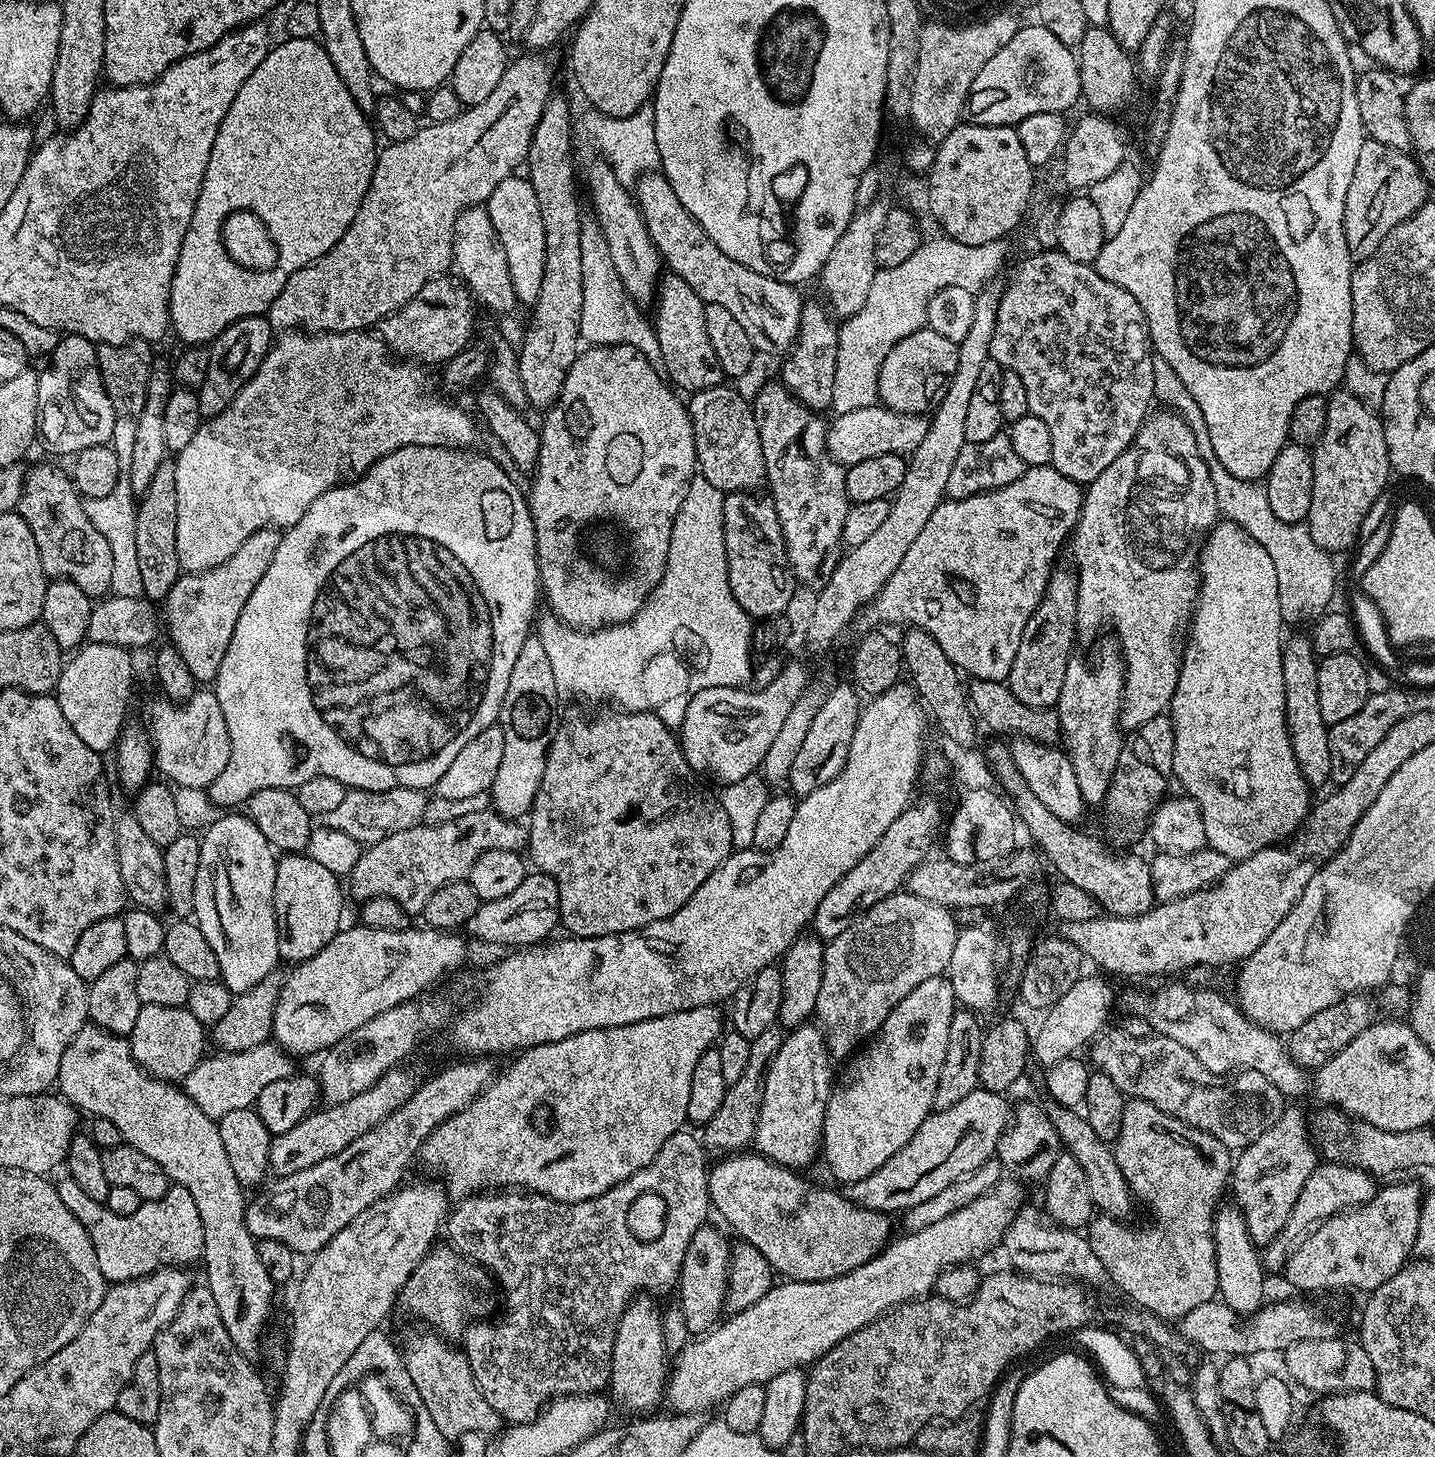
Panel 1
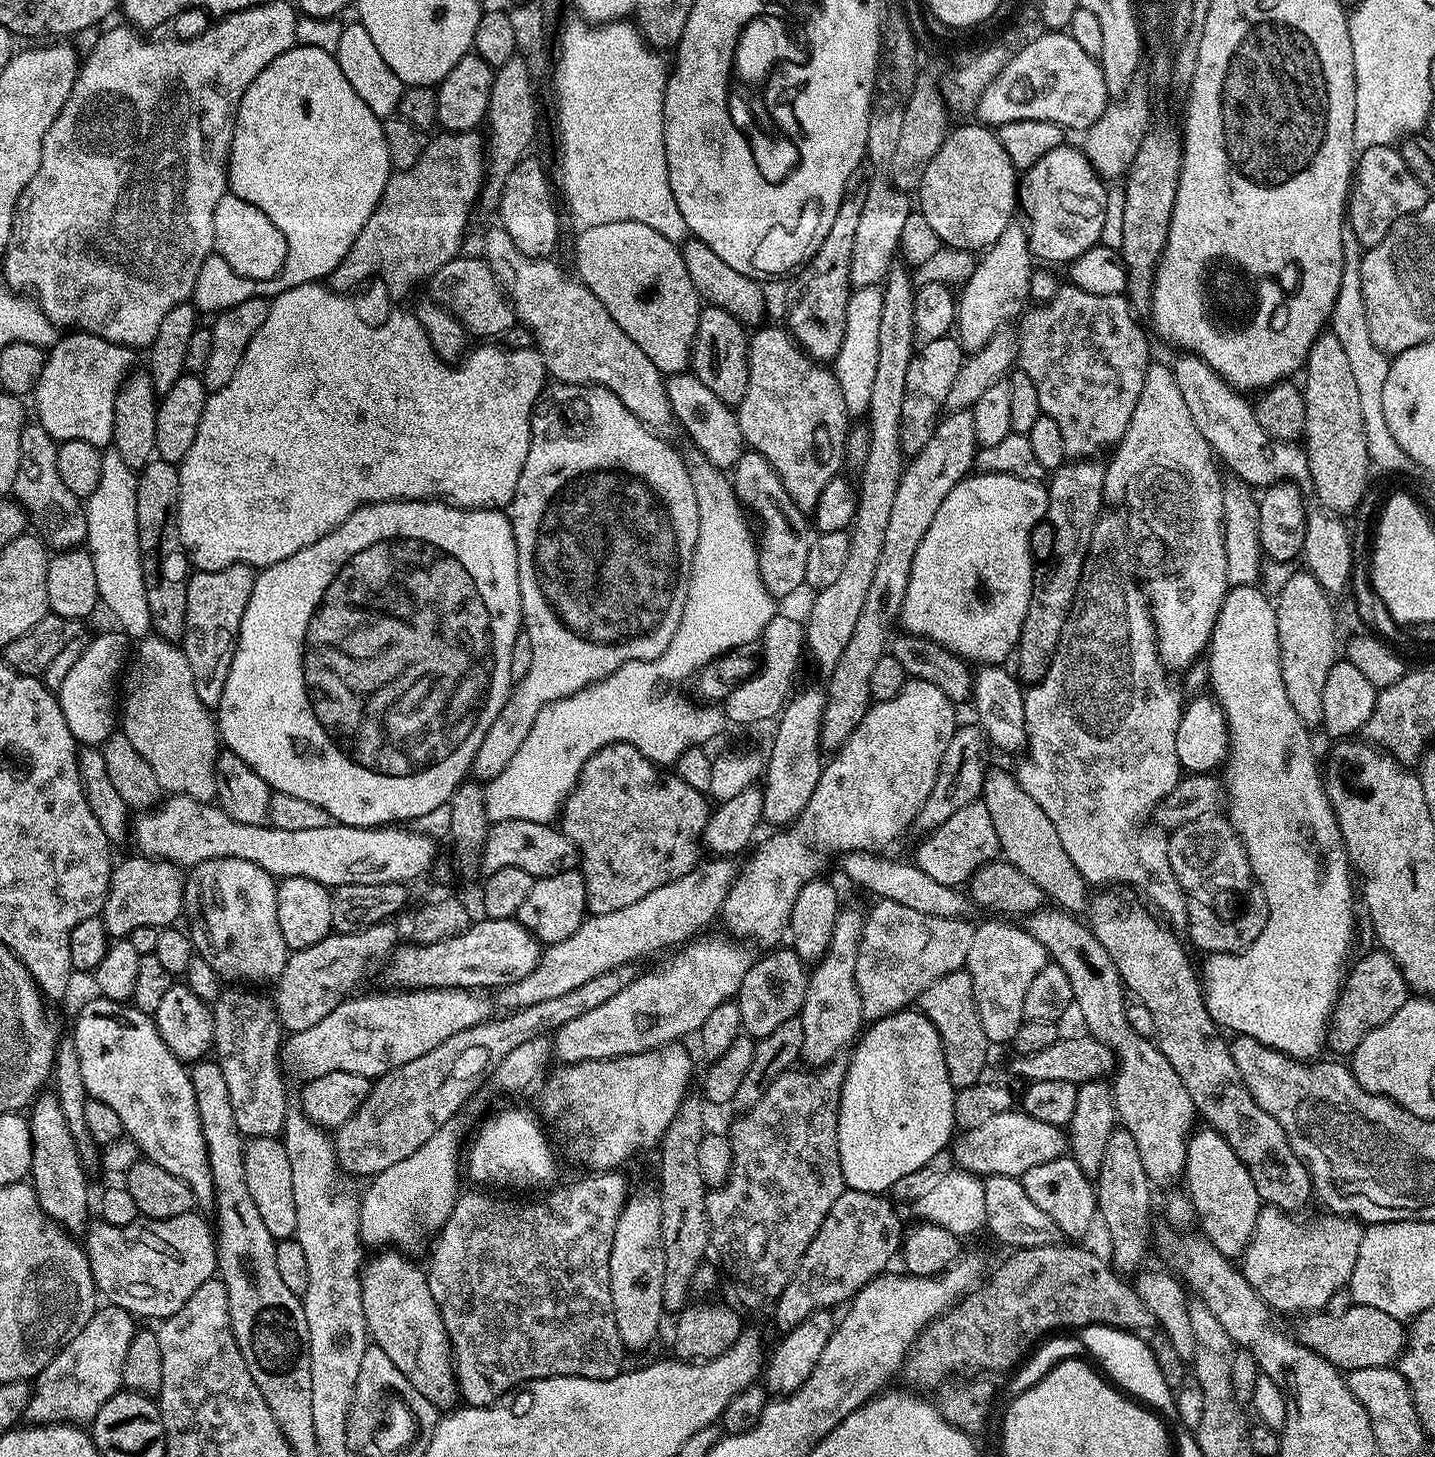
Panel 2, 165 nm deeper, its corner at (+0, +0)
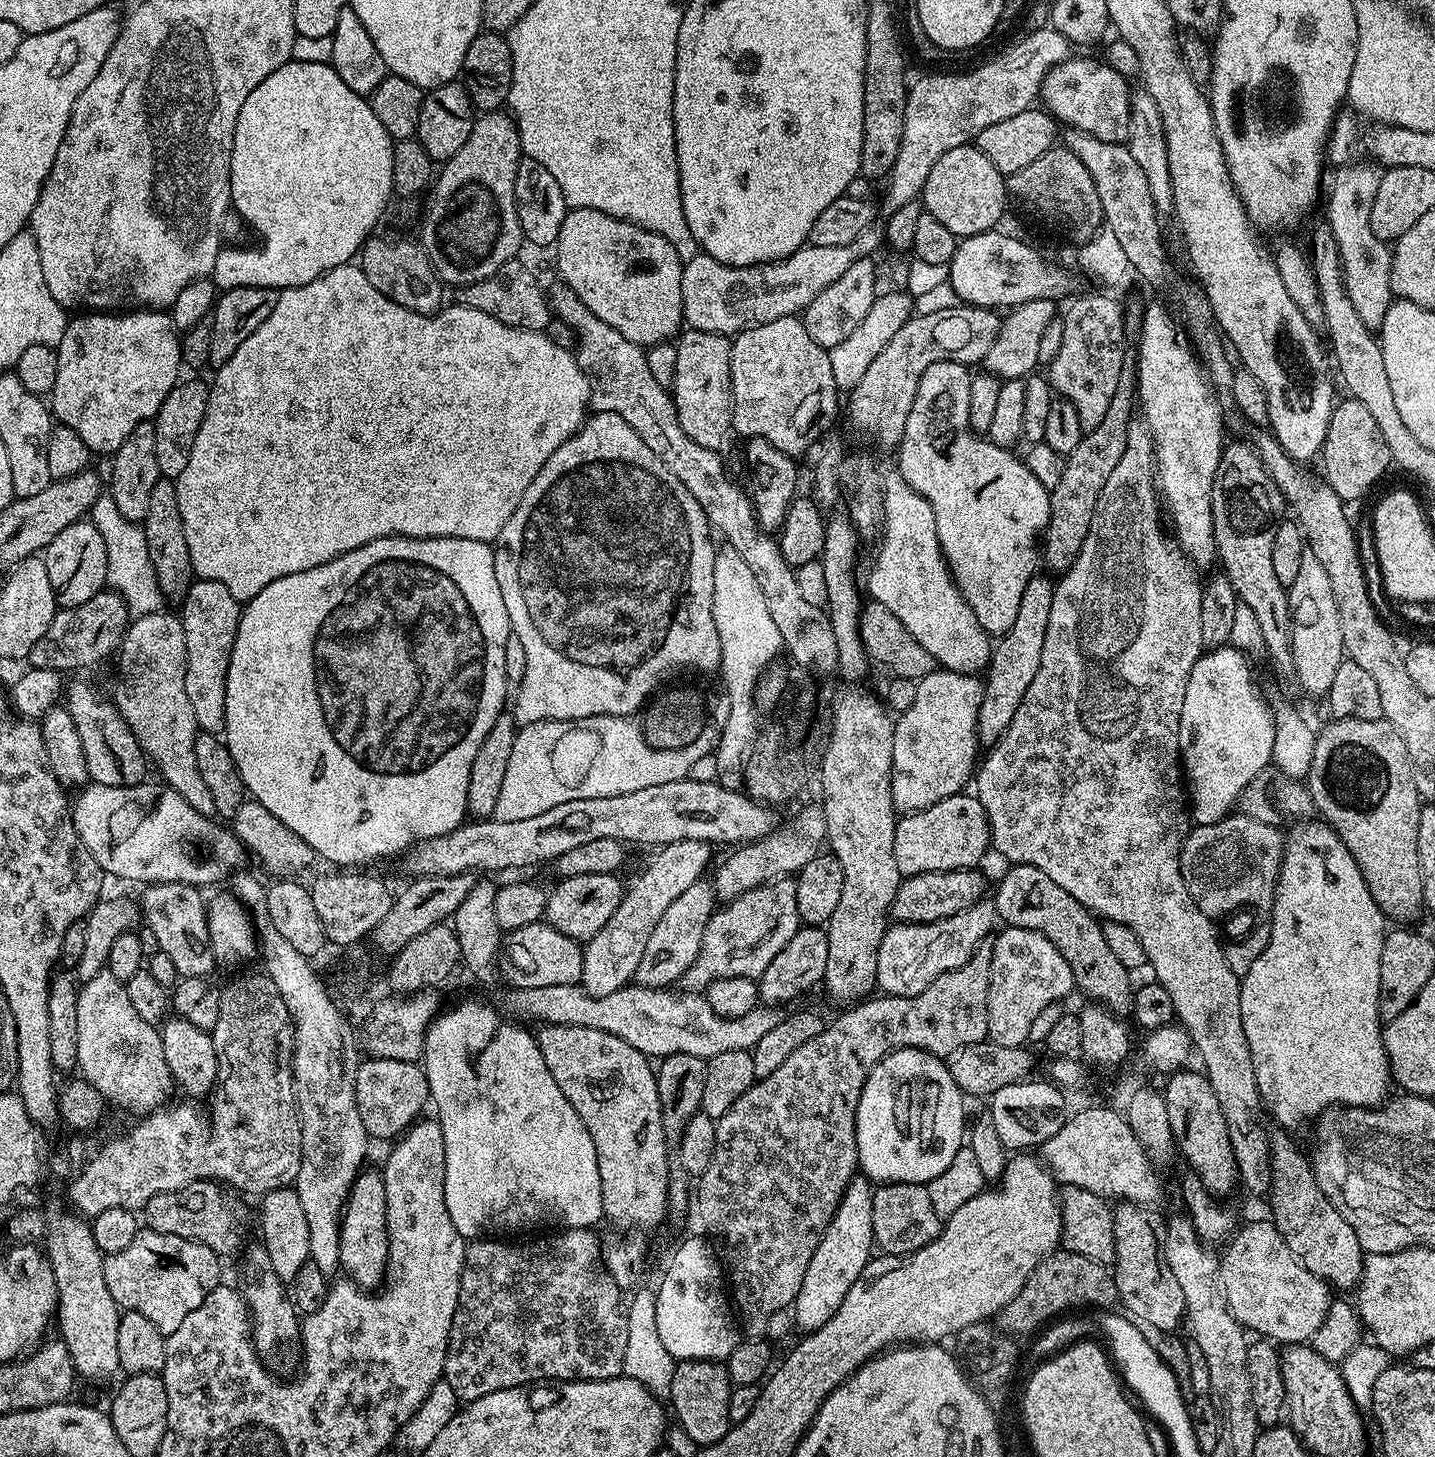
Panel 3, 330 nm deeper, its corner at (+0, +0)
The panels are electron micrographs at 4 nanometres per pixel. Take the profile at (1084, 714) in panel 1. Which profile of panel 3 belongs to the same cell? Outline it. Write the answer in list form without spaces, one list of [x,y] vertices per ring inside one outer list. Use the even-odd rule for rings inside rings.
[[[1133,422],[1128,431],[1128,437],[1126,438],[1126,450],[1122,450],[1122,459],[1119,460],[1118,466],[1114,466],[1114,470],[1110,470],[1110,478],[1106,478],[1106,486],[1102,486],[1102,494],[1098,498],[1098,506],[1094,506],[1094,518],[1090,518],[1090,530],[1086,534],[1086,542],[1082,542],[1082,550],[1078,554],[1078,558],[1074,562],[1074,566],[1070,566],[1070,570],[1063,573],[1055,581],[1052,590],[1052,601],[1050,602],[1050,622],[1046,622],[1046,642],[1042,642],[1042,663],[1038,666],[1038,674],[1034,674],[1034,682],[1030,682],[1030,690],[1026,690],[1026,698],[1022,698],[1022,706],[1018,706],[1018,710],[1014,714],[1014,722],[1010,722],[1010,726],[1004,731],[1004,736],[999,742],[991,745],[988,757],[981,759],[978,764],[978,771],[974,776],[974,795],[980,799],[982,806],[986,810],[986,818],[988,819],[988,835],[990,837],[991,847],[994,852],[997,852],[1000,856],[1005,856],[1008,859],[1009,865],[1014,864],[1029,864],[1034,866],[1038,870],[1042,870],[1042,874],[1046,874],[1054,882],[1058,882],[1058,886],[1062,886],[1062,890],[1066,890],[1066,894],[1070,894],[1074,897],[1082,907],[1091,910],[1097,917],[1104,920],[1113,920],[1116,924],[1125,924],[1130,926],[1130,930],[1134,930],[1134,934],[1138,934],[1138,938],[1142,942],[1142,946],[1146,950],[1148,955],[1148,964],[1154,975],[1155,983],[1161,984],[1166,990],[1170,990],[1170,998],[1174,1001],[1174,1010],[1176,1011],[1176,1020],[1187,1029],[1192,1038],[1192,1047],[1195,1055],[1200,1055],[1200,1060],[1205,1064],[1203,1067],[1206,1069],[1206,1075],[1210,1086],[1214,1086],[1214,1094],[1218,1094],[1218,1102],[1222,1106],[1222,1114],[1226,1118],[1226,1126],[1230,1130],[1230,1142],[1232,1143],[1232,1149],[1234,1150],[1234,1158],[1236,1159],[1236,1171],[1242,1184],[1245,1184],[1254,1195],[1260,1196],[1269,1191],[1270,1188],[1270,1157],[1268,1155],[1268,1137],[1270,1135],[1269,1129],[1264,1129],[1264,1124],[1260,1121],[1260,1112],[1262,1116],[1262,1101],[1260,1098],[1260,1091],[1258,1090],[1258,1078],[1254,1078],[1254,1062],[1250,1058],[1250,1046],[1246,1042],[1246,1030],[1242,1030],[1242,1010],[1240,1009],[1240,981],[1241,977],[1234,974],[1234,970],[1230,970],[1230,962],[1226,962],[1224,957],[1225,945],[1220,944],[1220,940],[1216,937],[1216,928],[1214,925],[1213,917],[1208,916],[1198,905],[1194,902],[1194,898],[1190,894],[1190,890],[1186,890],[1186,882],[1182,878],[1180,873],[1180,851],[1184,845],[1184,839],[1187,838],[1190,831],[1190,808],[1186,803],[1186,788],[1182,783],[1182,761],[1180,758],[1180,715],[1182,714],[1182,698],[1186,698],[1186,682],[1190,678],[1190,670],[1194,666],[1194,662],[1197,660],[1204,646],[1202,644],[1201,637],[1201,609],[1200,595],[1202,584],[1199,580],[1196,581],[1196,575],[1198,575],[1197,569],[1194,567],[1191,560],[1184,555],[1184,551],[1180,549],[1180,545],[1176,543],[1175,539],[1171,535],[1165,536],[1164,528],[1160,523],[1160,516],[1162,520],[1162,504],[1158,499],[1158,485],[1156,479],[1156,445],[1152,443],[1152,433],[1148,431],[1148,425],[1143,422]],[[1114,504],[1116,504],[1116,510],[1120,512],[1114,522],[1118,520],[1120,522],[1120,530],[1124,530],[1122,536],[1108,536],[1110,540],[1090,540],[1090,533],[1094,532],[1098,520],[1100,520],[1100,510],[1102,506],[1106,508],[1106,514],[1108,516],[1114,516]],[[1120,506],[1120,508],[1118,508]],[[1148,528],[1152,530],[1150,534],[1154,538],[1150,540],[1144,540],[1148,538]],[[1132,532],[1140,532],[1140,540],[1132,540],[1134,534]],[[1130,538],[1130,540],[1128,540]],[[1060,580],[1060,581],[1059,581]],[[976,784],[976,788],[975,788]],[[1185,804],[1185,805],[1184,805]],[[1208,1067],[1208,1068],[1207,1068]]]

